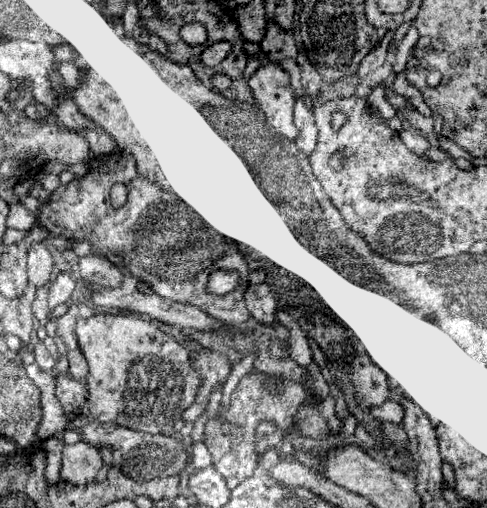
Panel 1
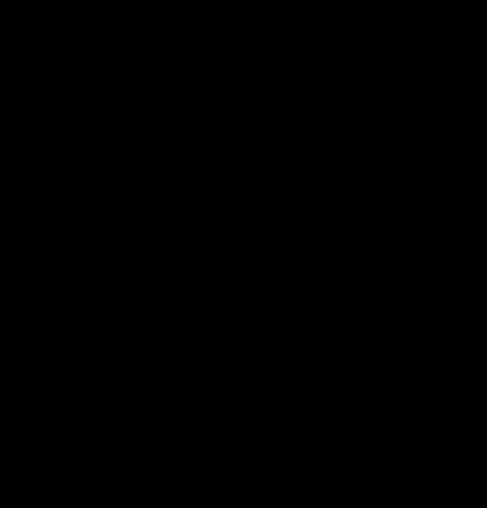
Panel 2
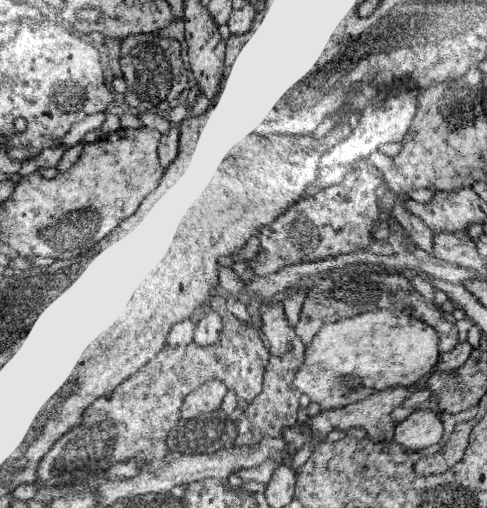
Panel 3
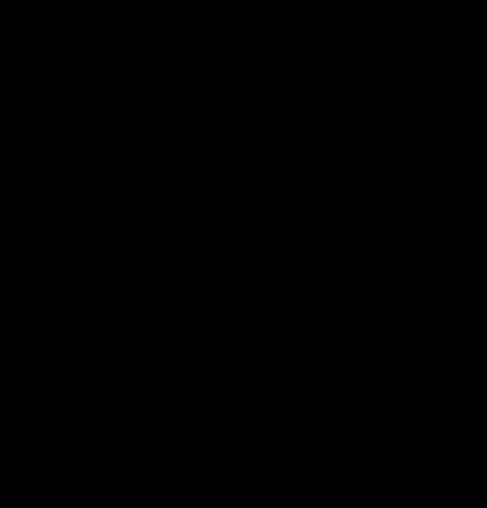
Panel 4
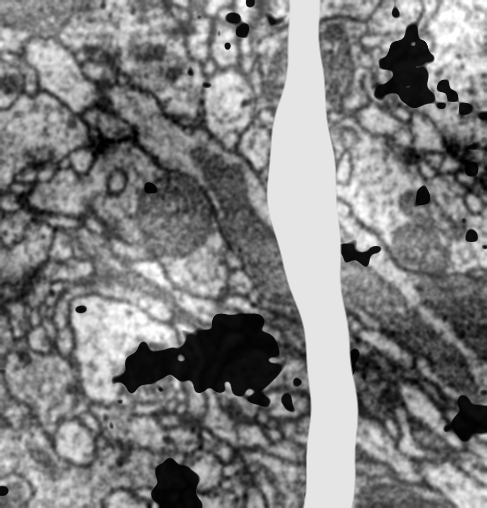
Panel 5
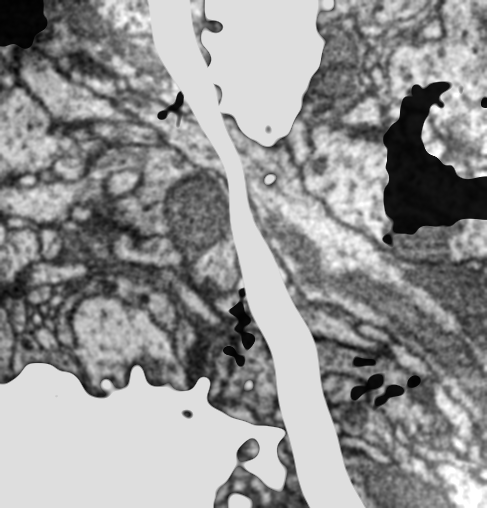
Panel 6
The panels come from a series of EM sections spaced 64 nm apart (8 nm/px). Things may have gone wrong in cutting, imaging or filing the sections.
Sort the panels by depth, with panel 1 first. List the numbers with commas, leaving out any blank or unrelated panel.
1, 5, 6, 3

